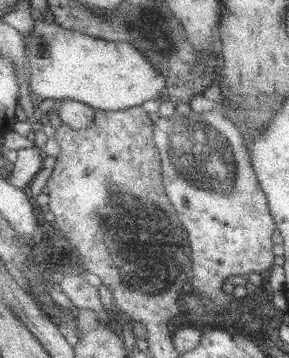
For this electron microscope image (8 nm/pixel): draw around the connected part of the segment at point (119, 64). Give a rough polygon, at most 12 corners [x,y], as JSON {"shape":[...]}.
{"shape":[[36,19],[38,99],[120,111],[166,78],[130,43]]}

